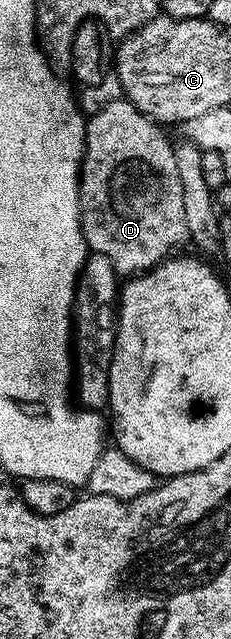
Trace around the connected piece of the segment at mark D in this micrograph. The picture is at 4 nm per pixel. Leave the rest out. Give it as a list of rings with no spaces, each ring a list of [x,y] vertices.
[[[119,100],[102,106],[86,121],[80,220],[89,247],[109,257],[118,272],[135,275],[167,261],[189,235],[173,142],[168,142],[167,132],[134,103]]]

